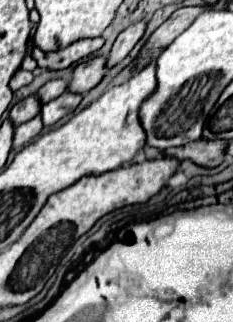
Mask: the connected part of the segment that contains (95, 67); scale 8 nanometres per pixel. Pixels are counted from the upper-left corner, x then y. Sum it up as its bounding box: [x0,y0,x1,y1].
[67,56,105,94]

